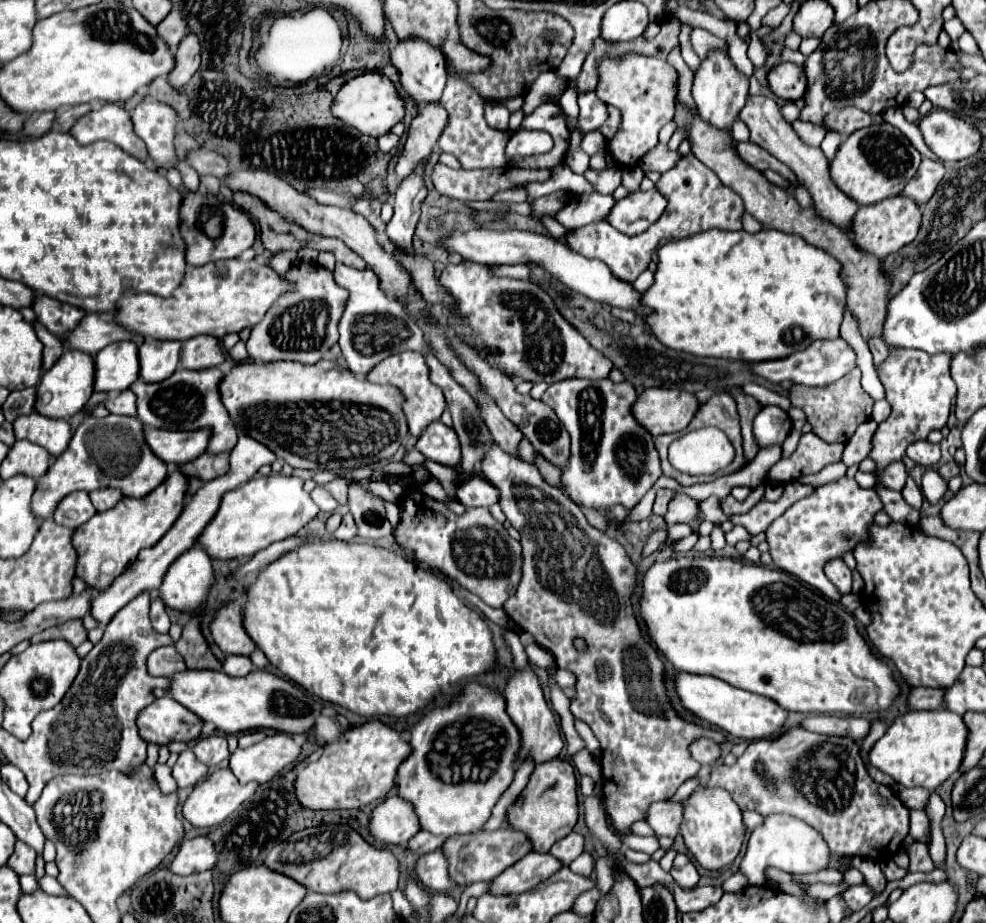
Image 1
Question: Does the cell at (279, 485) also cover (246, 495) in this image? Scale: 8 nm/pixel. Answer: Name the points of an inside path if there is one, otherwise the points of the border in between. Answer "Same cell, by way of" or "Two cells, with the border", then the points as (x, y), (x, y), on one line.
Same cell, by way of (251, 496)

